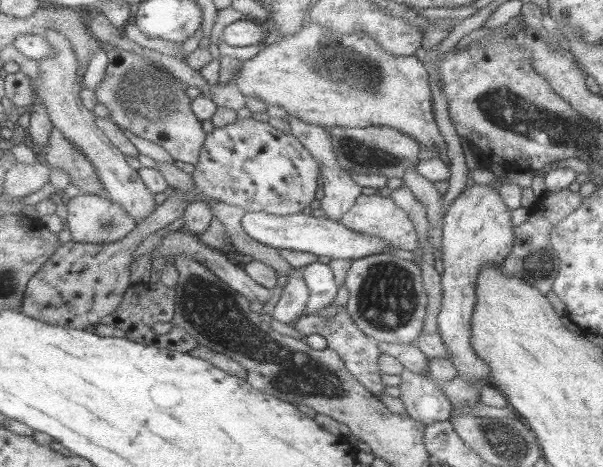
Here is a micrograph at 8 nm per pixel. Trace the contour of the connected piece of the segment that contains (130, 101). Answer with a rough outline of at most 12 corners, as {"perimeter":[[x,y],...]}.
{"perimeter":[[108,48],[112,121],[195,165],[208,134],[186,84]]}

